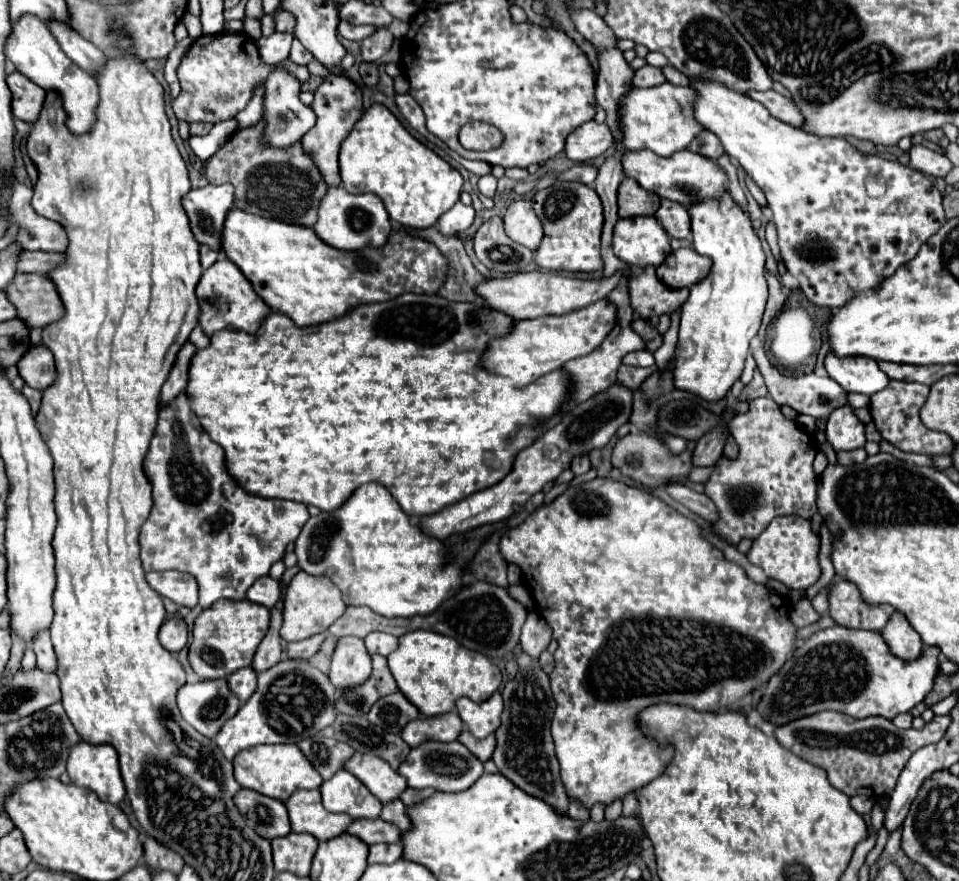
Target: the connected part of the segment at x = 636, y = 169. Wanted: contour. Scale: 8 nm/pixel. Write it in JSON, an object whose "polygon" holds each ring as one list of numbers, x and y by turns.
{"polygon":[[626,151,622,155,622,169,624,169,624,177,636,179,640,187,644,187,646,191,654,191,660,197,684,205,690,205,704,197,720,197,726,191,726,183,728,183,728,175,716,161,690,151,678,151,678,155,670,155,670,157,660,157,654,155,652,151]]}

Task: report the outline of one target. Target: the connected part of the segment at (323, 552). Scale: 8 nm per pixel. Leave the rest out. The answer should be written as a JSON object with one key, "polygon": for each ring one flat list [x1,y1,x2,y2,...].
{"polygon":[[366,483,358,487,342,507,326,513,320,511,320,515,310,517,296,539,294,553,298,557,298,567,306,573,328,577,342,591,347,606,370,607,384,617,428,615,462,587,462,571,448,559,442,543,424,535,380,483]]}

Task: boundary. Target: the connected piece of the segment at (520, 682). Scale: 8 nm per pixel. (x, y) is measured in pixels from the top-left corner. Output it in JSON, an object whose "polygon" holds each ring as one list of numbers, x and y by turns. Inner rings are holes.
{"polygon":[[524,651,518,655,518,673,504,685,502,697,502,725,496,731,498,745,492,755,498,771,522,791,546,801,550,807,556,809,556,813,566,815,570,801,560,781,560,767,550,735,550,723,556,703,550,693,550,677,542,671,538,657,534,659]]}

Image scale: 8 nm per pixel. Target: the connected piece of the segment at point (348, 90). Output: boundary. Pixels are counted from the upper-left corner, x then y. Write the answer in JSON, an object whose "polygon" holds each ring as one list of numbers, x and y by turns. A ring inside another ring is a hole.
{"polygon":[[312,61,308,65,308,71,314,75,324,77,324,83,318,87,318,91,314,93,314,103,310,105,312,111,316,113,318,121,316,125,308,131,308,135,302,137,302,145,304,149,314,157,314,163,318,165,322,177,326,179,326,183,330,187,338,187,340,185,340,171,338,171,338,151,340,151,340,143,348,137,348,133,352,131,352,127,356,125,356,121,362,115,362,91,356,83,352,83,346,77,338,77,332,75,326,67,322,67,322,63]]}

